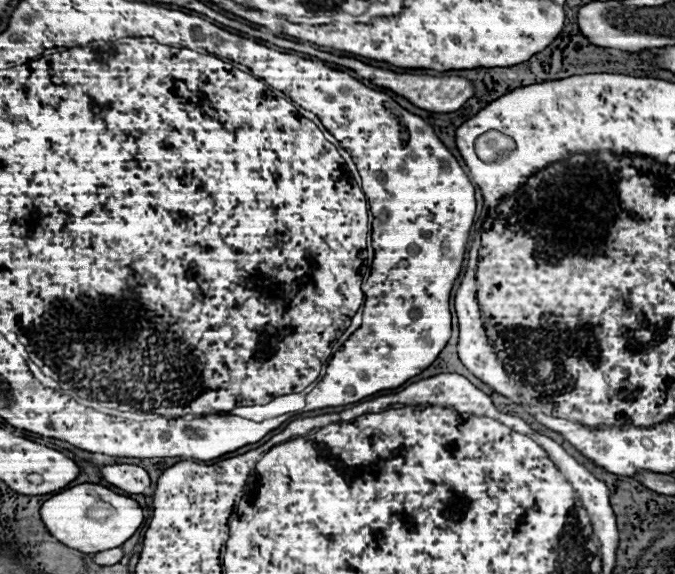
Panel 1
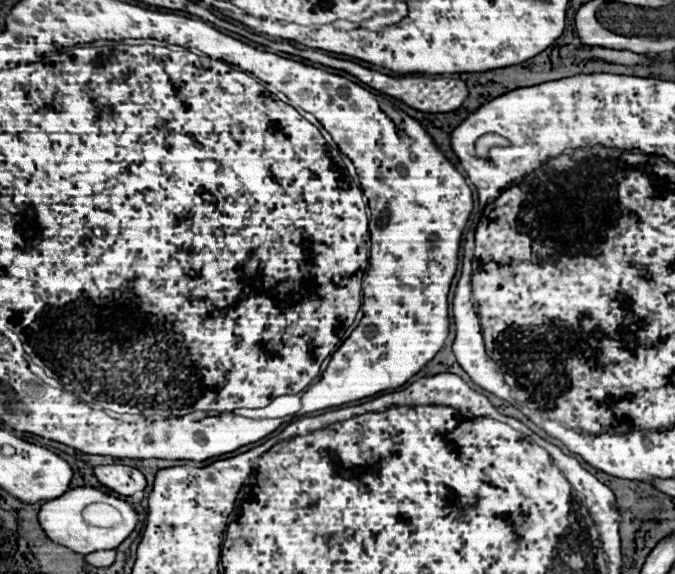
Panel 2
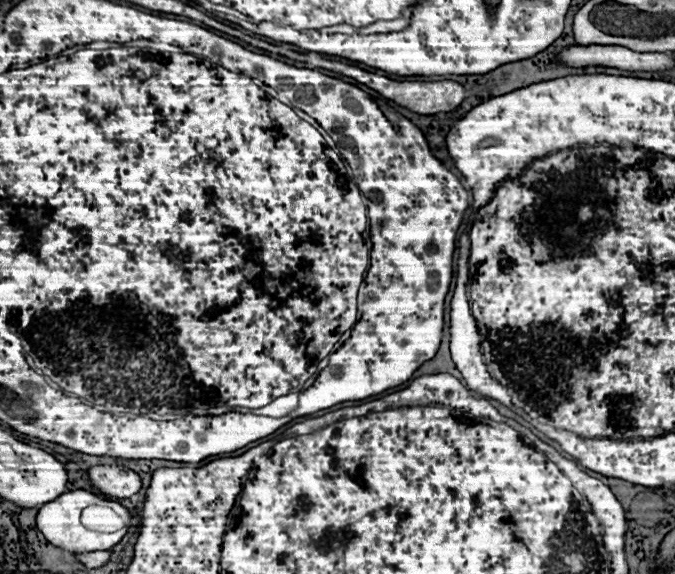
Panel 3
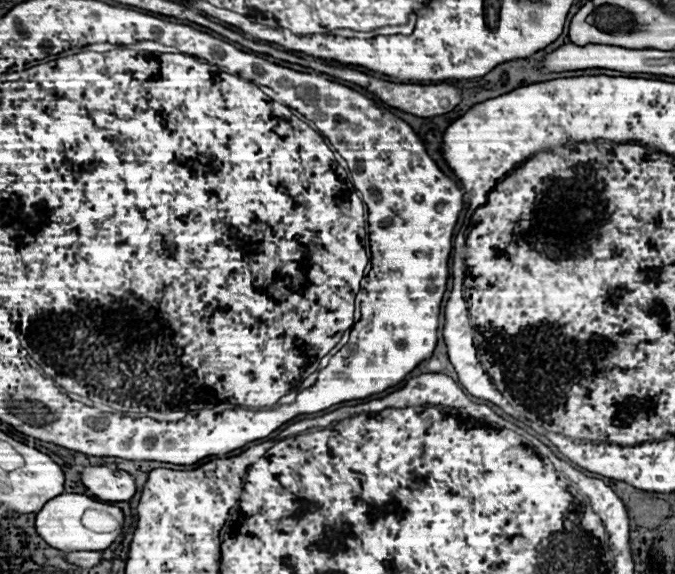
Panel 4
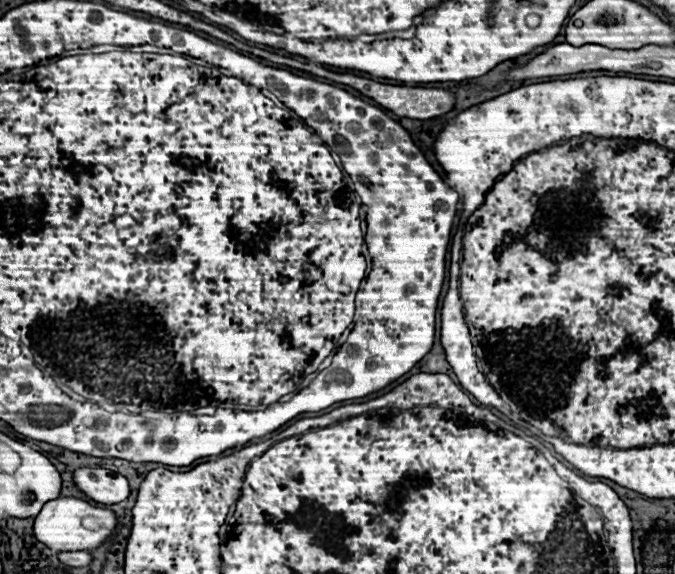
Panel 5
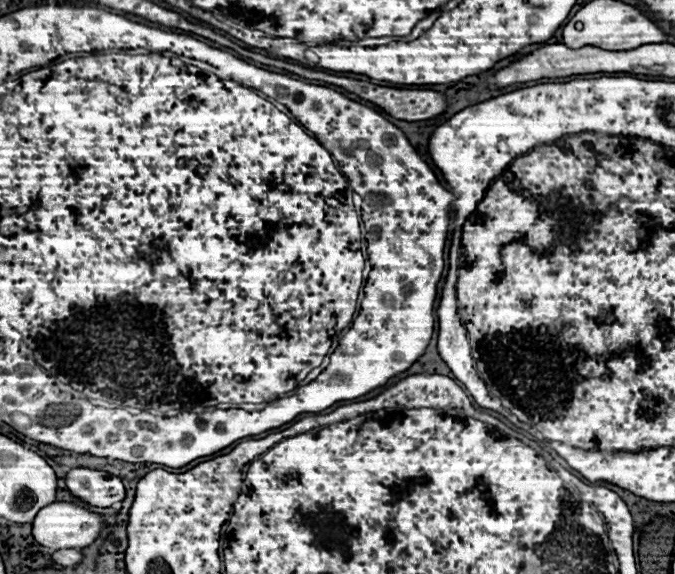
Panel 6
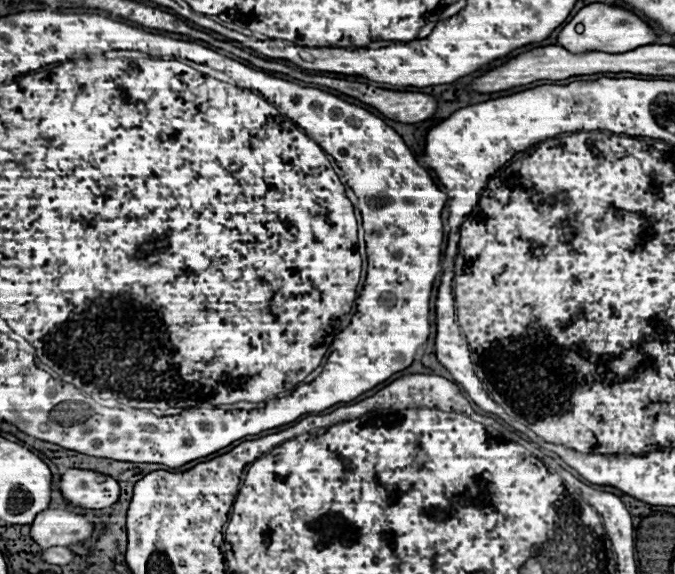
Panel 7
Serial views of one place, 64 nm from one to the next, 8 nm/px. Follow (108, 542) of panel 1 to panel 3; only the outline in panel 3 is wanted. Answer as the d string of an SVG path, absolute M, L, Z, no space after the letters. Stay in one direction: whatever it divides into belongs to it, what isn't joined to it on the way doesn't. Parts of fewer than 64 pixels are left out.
M72 490L72 492L64 492L60 498L54 498L52 502L46 502L40 510L38 510L38 516L36 516L36 526L38 530L44 534L44 538L56 546L56 548L62 548L62 550L68 550L72 554L80 554L82 550L110 550L114 544L120 542L120 538L126 534L126 528L124 526L122 530L116 530L116 532L110 532L110 534L102 534L102 532L90 532L86 530L82 524L80 524L80 512L92 504L102 504L106 508L112 508L120 518L124 518L126 524L130 524L130 514L128 510L118 504L118 502L112 502L112 500L104 500L102 496L96 496L92 492L86 492L86 490Z

